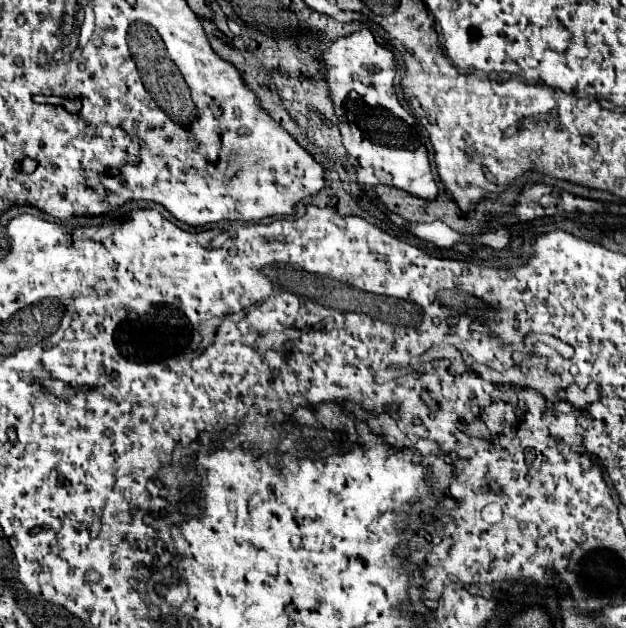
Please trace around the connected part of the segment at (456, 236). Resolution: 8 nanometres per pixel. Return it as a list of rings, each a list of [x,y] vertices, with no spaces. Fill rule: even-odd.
[[[430,222],[420,224],[410,224],[412,234],[416,234],[418,238],[426,238],[428,242],[434,242],[440,248],[450,248],[456,242],[462,242],[460,232],[450,230],[444,222]]]

